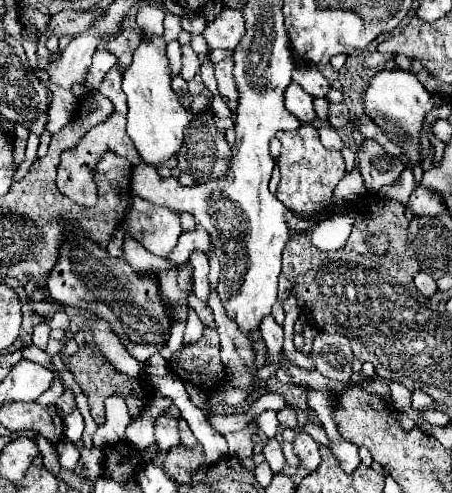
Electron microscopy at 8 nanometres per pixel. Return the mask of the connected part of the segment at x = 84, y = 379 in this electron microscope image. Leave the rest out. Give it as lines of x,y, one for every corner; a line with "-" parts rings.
82,345
74,355
68,357
68,367
70,367
70,373
74,375
74,379
78,381
78,385
82,387
82,391
86,393
88,397
88,405
90,405
90,413
94,417
94,421
98,425
104,423
104,401
110,397
110,395
122,395
128,409
130,409
130,415
132,417
138,417
140,411
146,407
146,399
152,395
152,389
146,385
146,381
140,381
140,379
130,379
128,375
116,371
112,367
112,363
108,363
106,359
102,359
100,351
94,349
94,347
88,347
88,345

